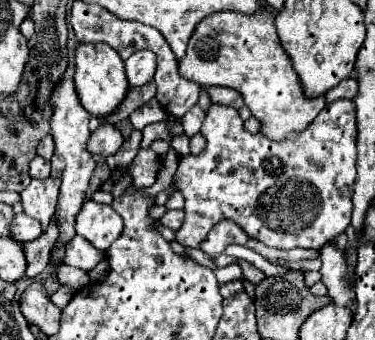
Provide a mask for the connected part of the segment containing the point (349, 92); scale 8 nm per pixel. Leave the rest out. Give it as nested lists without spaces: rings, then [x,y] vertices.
[[[347,78],[339,86],[335,86],[333,90],[329,90],[325,94],[325,100],[327,100],[327,104],[333,102],[333,100],[337,100],[337,98],[351,98],[353,100],[355,94],[357,94],[357,80],[355,78]]]

